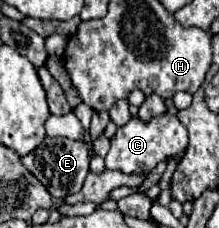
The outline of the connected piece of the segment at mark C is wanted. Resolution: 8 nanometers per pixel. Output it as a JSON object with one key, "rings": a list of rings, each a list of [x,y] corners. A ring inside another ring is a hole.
{"rings":[[[158,114],[148,122],[140,120],[138,116],[132,116],[132,120],[126,126],[120,126],[118,132],[114,134],[112,148],[104,160],[108,170],[120,170],[124,174],[140,174],[150,172],[156,168],[158,162],[184,152],[186,146],[188,146],[188,130],[180,124],[176,116]]]}

